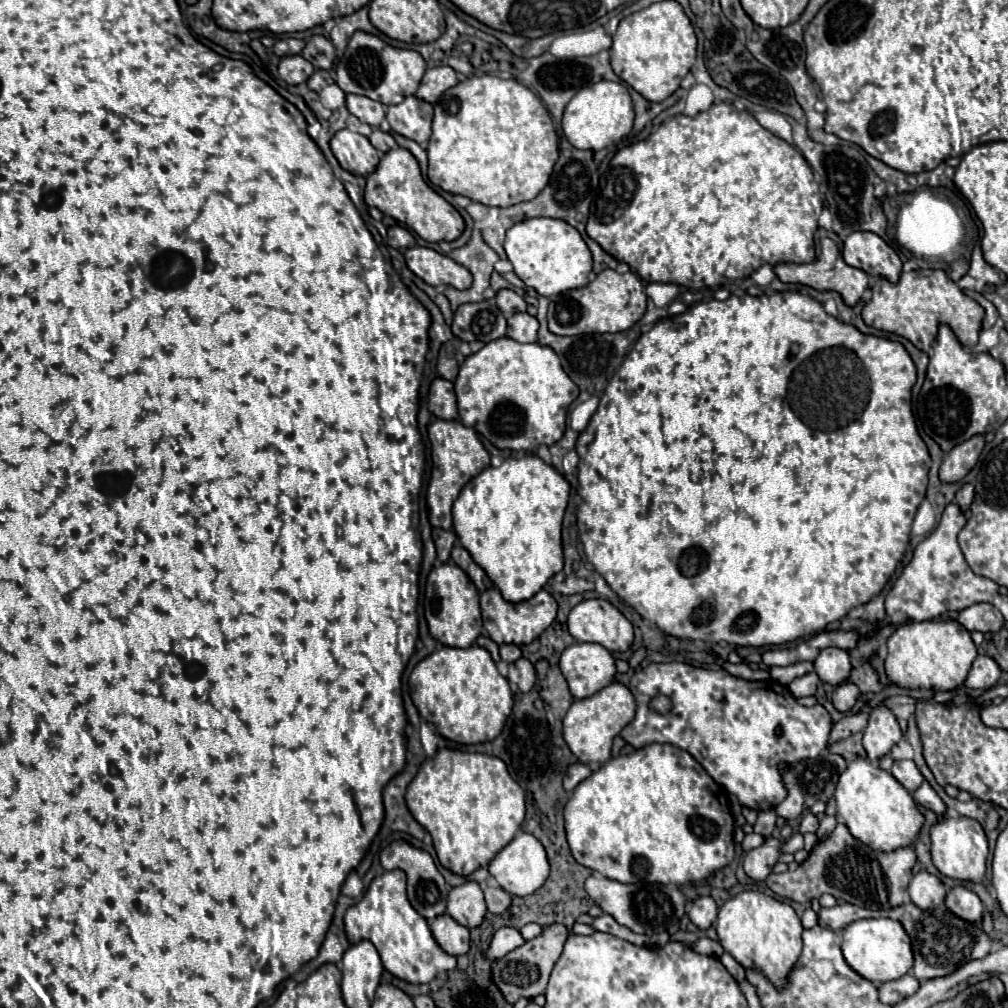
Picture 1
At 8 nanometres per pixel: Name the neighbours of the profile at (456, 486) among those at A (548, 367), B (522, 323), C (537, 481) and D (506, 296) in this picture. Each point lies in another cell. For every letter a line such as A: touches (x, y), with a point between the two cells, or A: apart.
A: touches (470, 427)
B: apart
C: touches (461, 490)
D: apart

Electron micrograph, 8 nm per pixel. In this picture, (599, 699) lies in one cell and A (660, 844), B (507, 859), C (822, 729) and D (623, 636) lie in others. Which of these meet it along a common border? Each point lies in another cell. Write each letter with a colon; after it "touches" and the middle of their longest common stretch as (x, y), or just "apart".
A: touches (604, 762)
B: apart
C: touches (634, 712)
D: apart

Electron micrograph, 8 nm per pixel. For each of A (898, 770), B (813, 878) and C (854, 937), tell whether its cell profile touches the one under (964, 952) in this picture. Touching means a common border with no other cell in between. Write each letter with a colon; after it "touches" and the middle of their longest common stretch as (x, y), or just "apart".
A: apart
B: touches (891, 908)
C: touches (905, 932)

